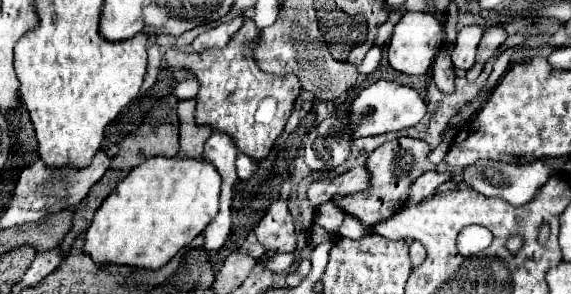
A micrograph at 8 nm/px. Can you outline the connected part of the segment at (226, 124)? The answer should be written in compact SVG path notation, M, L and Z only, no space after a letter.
M244 16L240 32L222 50L206 50L198 54L184 52L180 48L168 48L164 54L164 60L170 68L190 70L200 82L194 122L198 122L198 126L210 126L214 130L226 132L234 140L236 148L242 154L254 158L256 162L268 156L276 138L282 134L294 108L294 102L300 94L298 78L278 78L274 74L264 74L258 68L250 54L252 46L256 43L254 41L259 38L260 30L254 21Z

